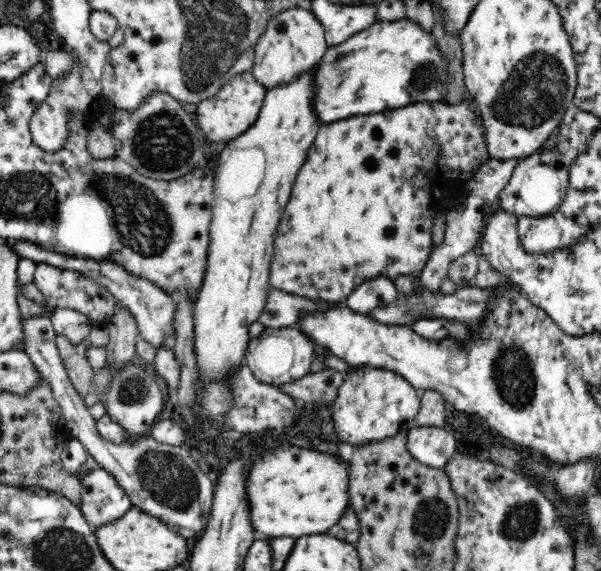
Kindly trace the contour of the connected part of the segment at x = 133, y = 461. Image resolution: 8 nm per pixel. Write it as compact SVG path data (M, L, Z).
M22 318L21 321L24 349L35 368L52 384L54 398L62 406L62 413L68 421L72 437L78 438L86 448L87 454L98 463L99 469L103 469L118 483L118 488L124 491L130 500L131 508L162 522L186 540L200 536L210 517L215 487L212 487L212 483L192 458L191 447L160 442L151 433L134 436L120 443L104 439L98 431L97 420L92 417L89 407L69 382L57 352L57 335L51 320L32 318L25 321Z

